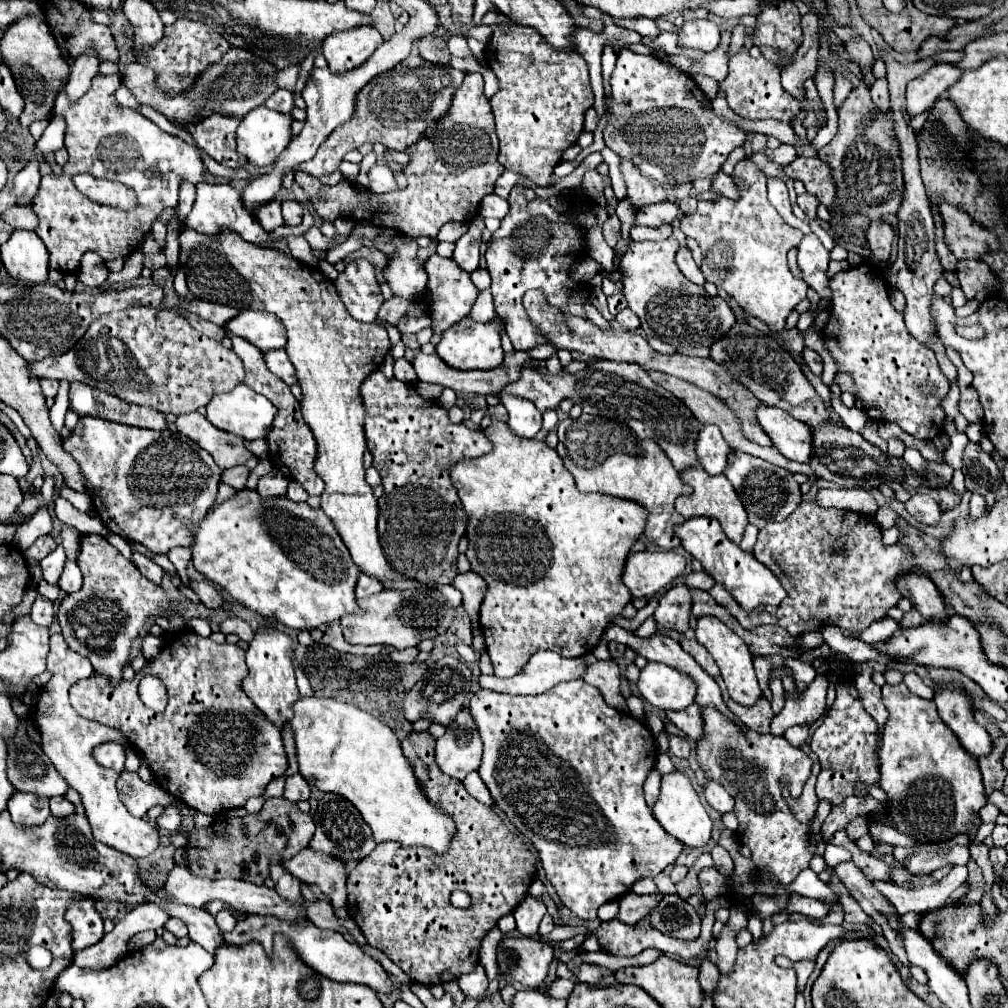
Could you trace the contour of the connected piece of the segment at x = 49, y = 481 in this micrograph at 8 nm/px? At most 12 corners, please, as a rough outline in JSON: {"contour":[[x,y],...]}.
{"contour":[[44,476],[42,498],[44,508],[52,502],[56,478]]}

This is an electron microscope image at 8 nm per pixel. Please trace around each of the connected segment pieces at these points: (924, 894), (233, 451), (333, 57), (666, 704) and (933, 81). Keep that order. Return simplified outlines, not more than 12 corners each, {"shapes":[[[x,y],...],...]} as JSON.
{"shapes":[[[966,866],[920,888],[874,882],[900,914],[946,906],[968,878]],[[198,412],[174,424],[222,470],[244,464],[252,452],[240,436],[214,428]],[[374,26],[324,38],[332,72],[366,62],[382,44]],[[648,662],[638,692],[658,710],[694,702],[696,684],[666,664]],[[936,64],[906,90],[910,118],[928,112],[962,70]]]}

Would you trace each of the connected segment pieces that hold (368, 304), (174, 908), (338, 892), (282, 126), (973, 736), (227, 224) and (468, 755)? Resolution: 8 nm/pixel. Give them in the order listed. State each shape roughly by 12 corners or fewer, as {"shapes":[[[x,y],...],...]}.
{"shapes":[[[346,262],[334,286],[354,320],[374,322],[384,298],[374,264]],[[166,904],[182,918],[192,942],[210,954],[224,944],[214,916],[204,908]],[[304,848],[282,866],[318,886],[332,906],[346,904],[346,872],[338,858]],[[258,106],[236,130],[236,150],[270,166],[292,138],[292,116]],[[942,686],[940,718],[974,758],[990,752],[990,734],[974,720],[964,690]],[[198,184],[184,226],[274,246],[230,184]],[[468,710],[436,740],[436,764],[464,780],[482,740]]]}

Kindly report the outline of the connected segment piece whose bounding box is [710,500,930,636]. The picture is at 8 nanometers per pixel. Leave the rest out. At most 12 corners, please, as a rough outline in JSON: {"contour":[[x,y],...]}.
{"contour":[[804,500],[758,534],[788,592],[776,614],[712,598],[746,630],[860,636],[916,572],[906,544],[854,510]]}

